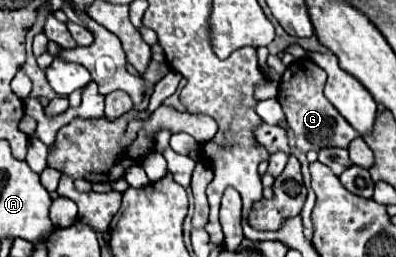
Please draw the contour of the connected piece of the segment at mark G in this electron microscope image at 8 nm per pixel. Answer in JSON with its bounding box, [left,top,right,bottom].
[278,57,360,151]

